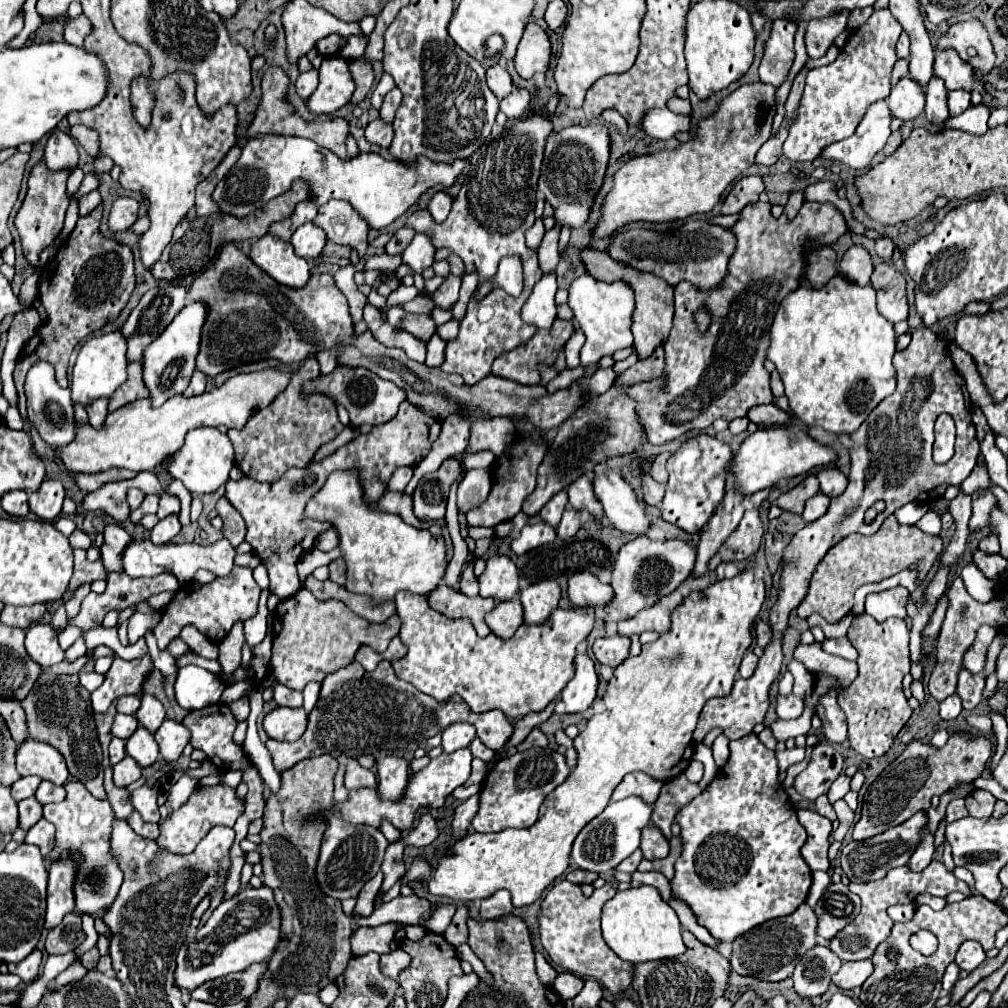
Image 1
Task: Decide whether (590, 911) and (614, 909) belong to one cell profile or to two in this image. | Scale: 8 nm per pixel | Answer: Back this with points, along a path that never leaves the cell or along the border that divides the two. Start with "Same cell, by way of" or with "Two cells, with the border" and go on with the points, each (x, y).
Two cells, with the border (617, 891), (617, 894), (605, 903), (600, 920), (602, 936), (610, 950)

